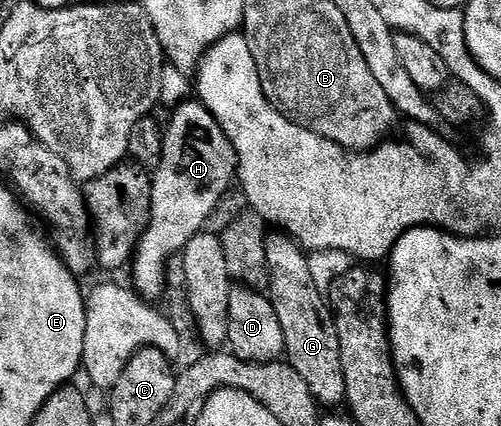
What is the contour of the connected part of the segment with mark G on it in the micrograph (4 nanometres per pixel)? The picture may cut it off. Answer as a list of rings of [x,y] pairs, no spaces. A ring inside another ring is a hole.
[[[272,232],[266,240],[266,264],[269,281],[266,293],[278,316],[278,324],[282,324],[284,354],[288,365],[298,372],[298,376],[302,376],[302,380],[306,380],[321,407],[343,407],[346,376],[342,376],[342,348],[338,344],[336,315],[326,295],[318,292],[314,276],[310,276],[308,254],[290,235]]]

